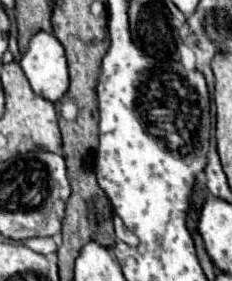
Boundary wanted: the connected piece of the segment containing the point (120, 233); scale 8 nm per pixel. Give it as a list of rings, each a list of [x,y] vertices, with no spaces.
[[[117,215],[113,217],[113,223],[115,223],[115,235],[117,235],[119,241],[123,241],[123,243],[127,243],[127,245],[131,245],[131,247],[137,247],[137,245],[139,245],[139,239],[123,225],[123,221],[121,221]]]

